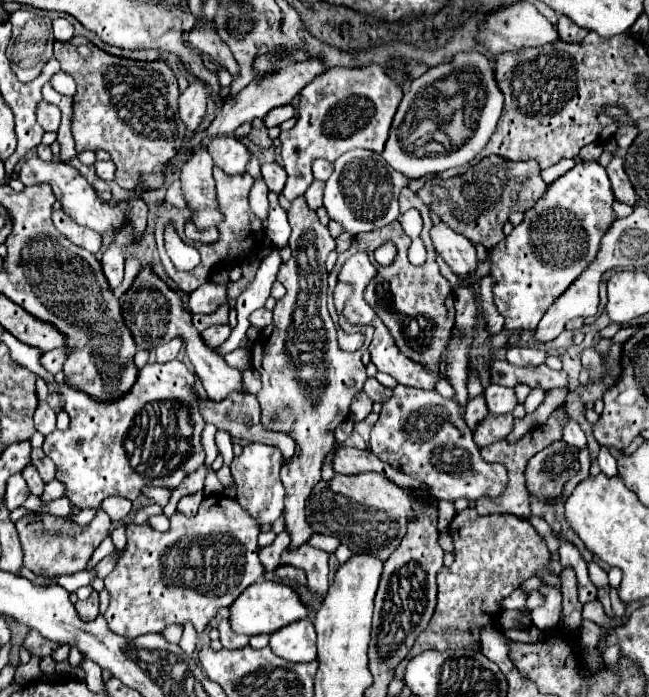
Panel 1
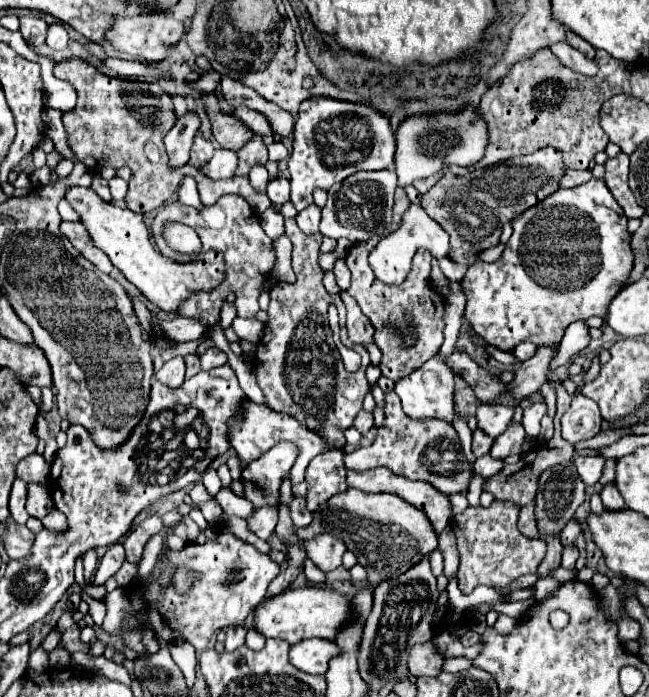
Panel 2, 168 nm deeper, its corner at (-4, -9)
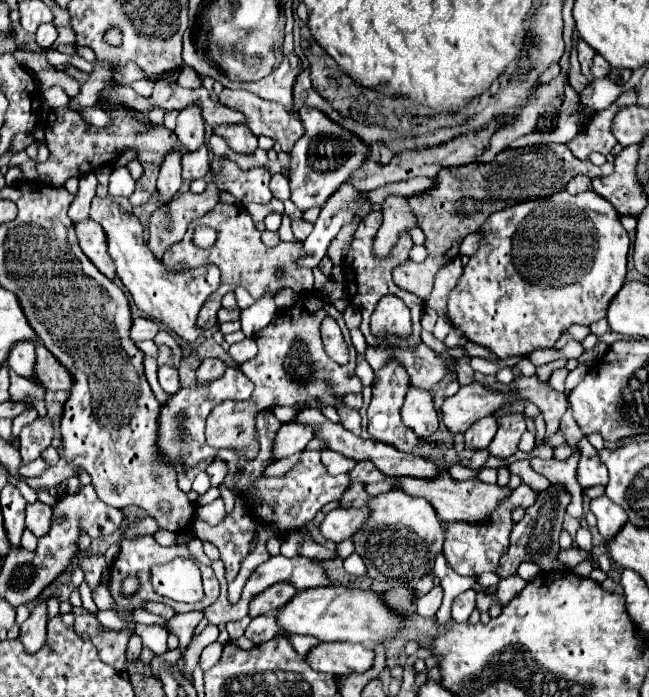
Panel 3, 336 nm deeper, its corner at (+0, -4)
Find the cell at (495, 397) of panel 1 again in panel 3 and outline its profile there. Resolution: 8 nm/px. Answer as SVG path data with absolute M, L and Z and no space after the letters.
M486 416L482 420L476 420L474 426L470 426L464 434L466 448L488 448L488 444L494 438L496 428L498 428L496 416Z

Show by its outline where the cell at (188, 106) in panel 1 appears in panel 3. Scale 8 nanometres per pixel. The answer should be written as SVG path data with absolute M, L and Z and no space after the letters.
M174 148L164 162L160 164L160 174L158 174L158 192L164 202L168 202L180 188L182 184L182 166L180 166L182 154L178 148Z

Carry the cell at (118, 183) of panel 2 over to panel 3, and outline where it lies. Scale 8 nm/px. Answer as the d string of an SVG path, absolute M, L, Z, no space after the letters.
M114 168L110 174L110 196L130 196L134 192L134 180L126 168Z

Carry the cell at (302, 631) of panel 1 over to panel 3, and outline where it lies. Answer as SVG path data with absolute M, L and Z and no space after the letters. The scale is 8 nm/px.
M322 642L306 654L306 664L310 664L310 668L334 676L366 672L372 666L372 660L374 660L372 650L368 650L364 644L350 644L350 642L338 642L338 644Z

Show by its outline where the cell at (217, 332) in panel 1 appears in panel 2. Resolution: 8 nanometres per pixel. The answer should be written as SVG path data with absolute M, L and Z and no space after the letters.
M212 347L208 349L202 357L200 357L200 365L202 365L202 371L210 371L214 367L220 367L226 363L226 353L222 353L220 349Z

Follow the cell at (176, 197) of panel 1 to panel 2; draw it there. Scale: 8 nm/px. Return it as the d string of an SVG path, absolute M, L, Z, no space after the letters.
M184 177L182 179L182 185L178 189L178 199L180 199L180 203L184 203L188 207L194 207L194 209L202 209L204 207L202 201L200 201L194 177Z

